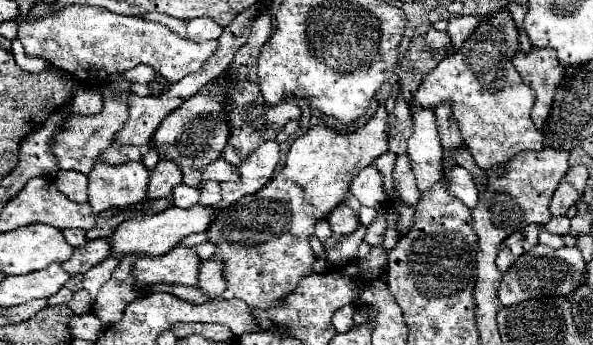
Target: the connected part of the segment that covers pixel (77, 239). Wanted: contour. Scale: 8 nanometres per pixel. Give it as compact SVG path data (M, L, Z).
M66 229L66 231L64 231L64 237L66 237L66 241L68 241L72 247L82 247L82 245L88 241L84 229Z

